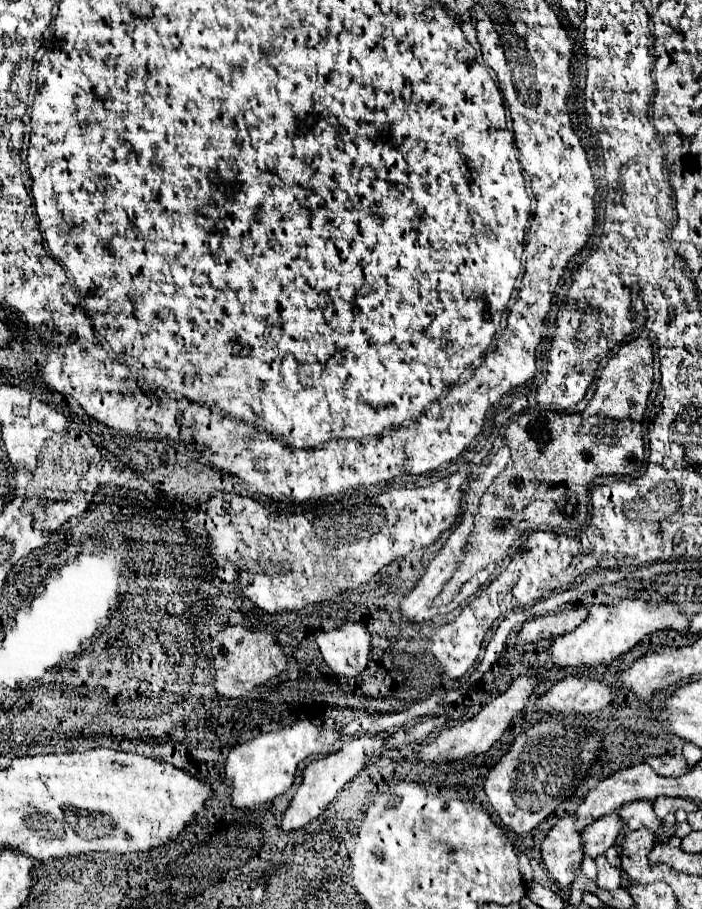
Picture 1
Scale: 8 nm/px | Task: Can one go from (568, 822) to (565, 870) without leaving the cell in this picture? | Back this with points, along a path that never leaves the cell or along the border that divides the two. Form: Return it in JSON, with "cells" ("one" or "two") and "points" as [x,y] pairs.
{"cells":"one","points":[[566,846]]}

